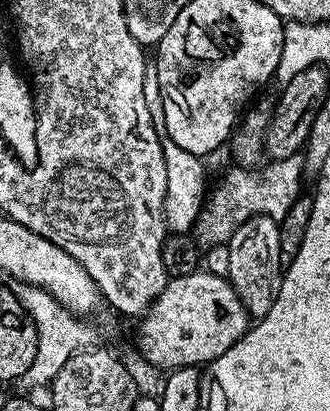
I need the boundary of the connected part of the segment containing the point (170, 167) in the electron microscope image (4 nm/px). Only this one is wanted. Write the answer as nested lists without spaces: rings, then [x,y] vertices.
[[[154,69],[145,73],[145,105],[149,108],[149,117],[153,117],[153,125],[157,129],[157,137],[161,140],[161,149],[165,153],[165,221],[168,232],[176,235],[188,234],[194,228],[202,212],[205,196],[209,191],[207,176],[209,171],[204,160],[198,155],[189,153],[189,149],[181,149],[177,141],[169,137],[169,129],[165,129],[165,109],[159,88],[159,78]]]

